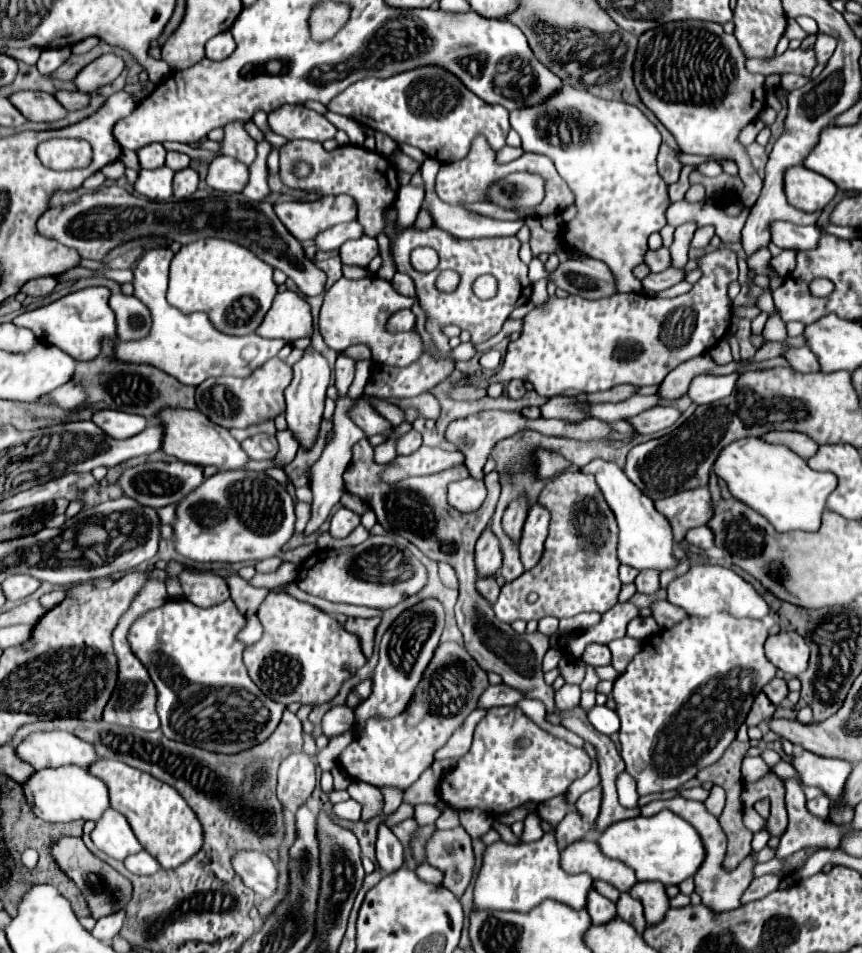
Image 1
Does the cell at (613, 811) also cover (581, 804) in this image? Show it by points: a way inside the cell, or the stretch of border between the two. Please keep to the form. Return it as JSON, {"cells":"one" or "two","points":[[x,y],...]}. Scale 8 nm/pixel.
{"cells":"two","points":[[595,825],[596,819],[598,818],[600,812],[602,798],[601,786],[599,786]]}

